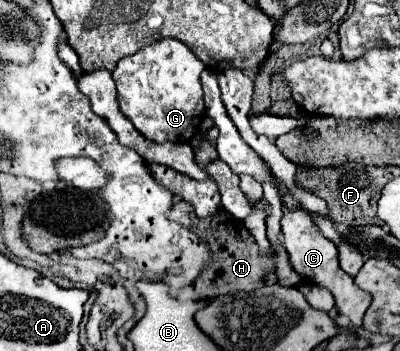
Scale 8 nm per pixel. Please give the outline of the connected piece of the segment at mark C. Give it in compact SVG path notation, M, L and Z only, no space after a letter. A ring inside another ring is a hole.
M283 194L283 218L281 218L281 232L283 232L283 246L289 254L289 262L293 270L303 278L311 280L309 284L317 284L319 288L325 288L333 294L335 298L335 308L339 314L347 316L355 328L361 328L363 316L371 304L371 296L367 296L361 288L355 286L353 278L339 268L339 258L337 258L337 248L333 242L329 242L319 228L311 222L309 214L299 210L297 202L293 202L287 194ZM315 280L315 282L313 282Z

